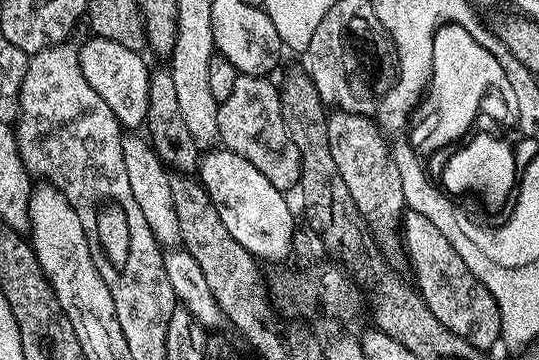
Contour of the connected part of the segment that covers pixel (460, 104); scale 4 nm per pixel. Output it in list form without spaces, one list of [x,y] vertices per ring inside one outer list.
[[[447,27],[439,35],[431,35],[429,71],[417,93],[417,119],[413,127],[415,145],[421,151],[433,151],[433,147],[439,145],[447,147],[449,137],[459,137],[483,103],[491,105],[497,99],[507,109],[513,105],[519,107],[517,95],[507,89],[509,83],[511,81],[503,63],[477,35],[463,33],[457,27]]]

